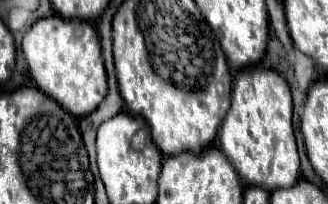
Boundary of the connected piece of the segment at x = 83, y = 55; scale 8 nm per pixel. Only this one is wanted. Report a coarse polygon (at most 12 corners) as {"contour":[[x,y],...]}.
{"contour":[[36,20],[22,38],[40,92],[72,116],[106,98],[96,30]]}

